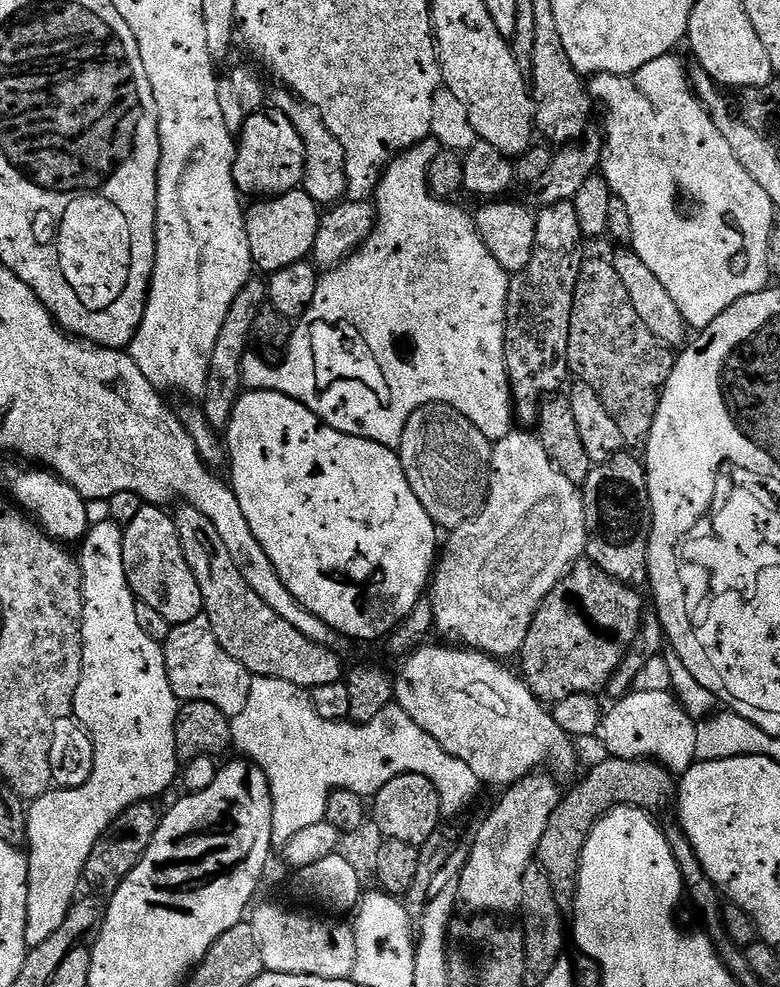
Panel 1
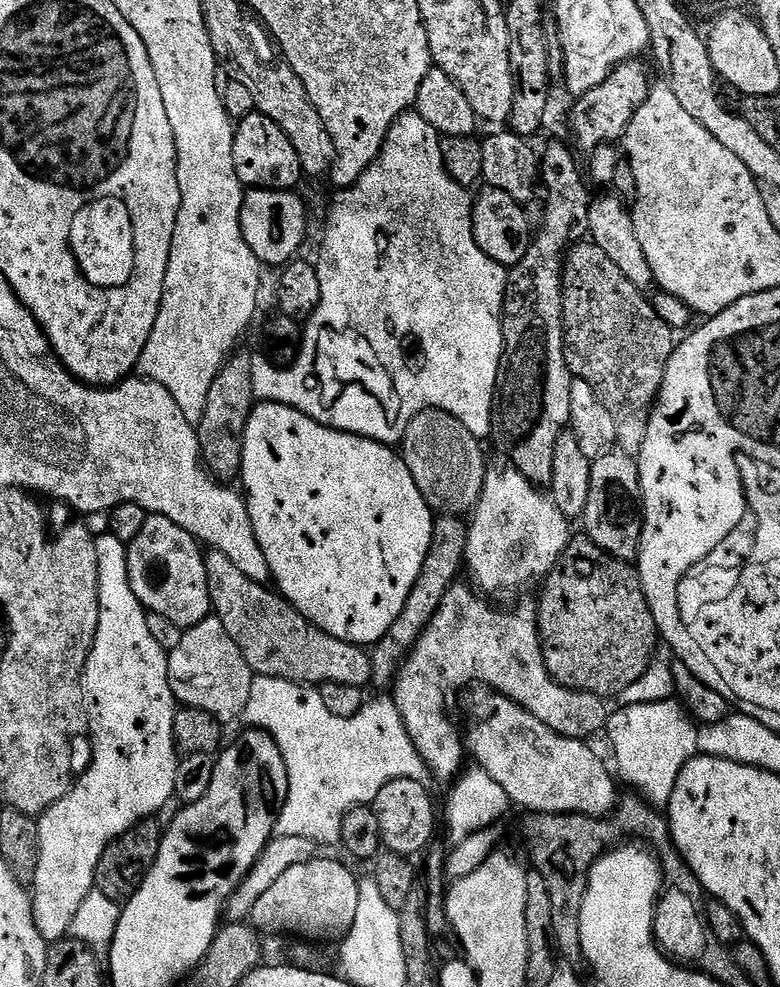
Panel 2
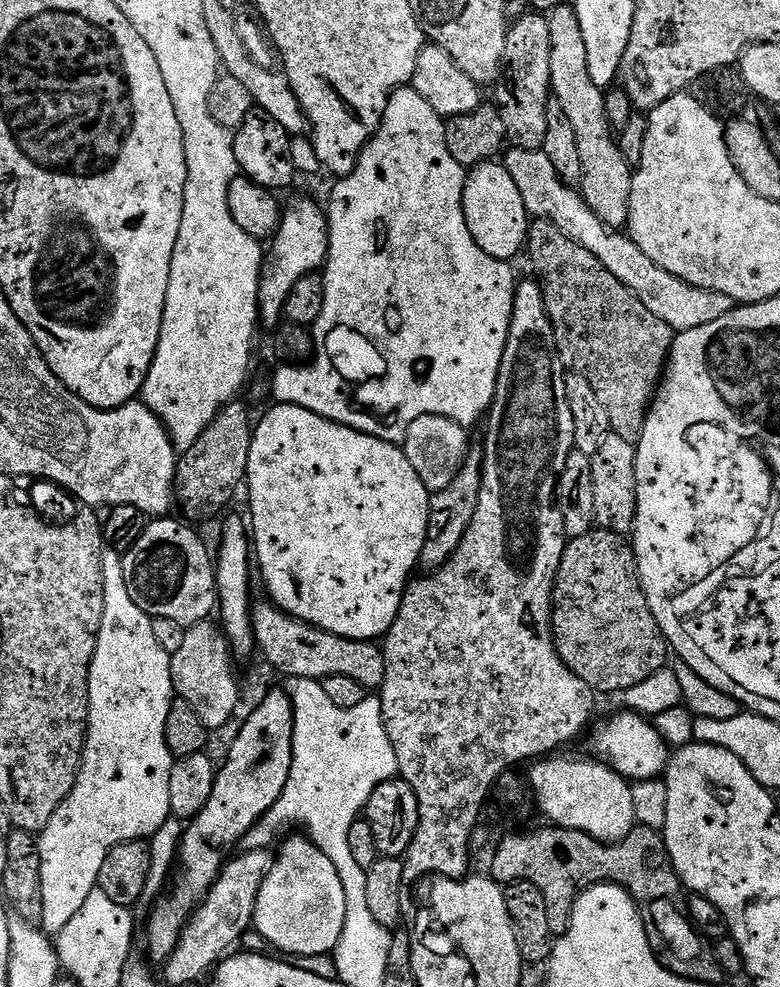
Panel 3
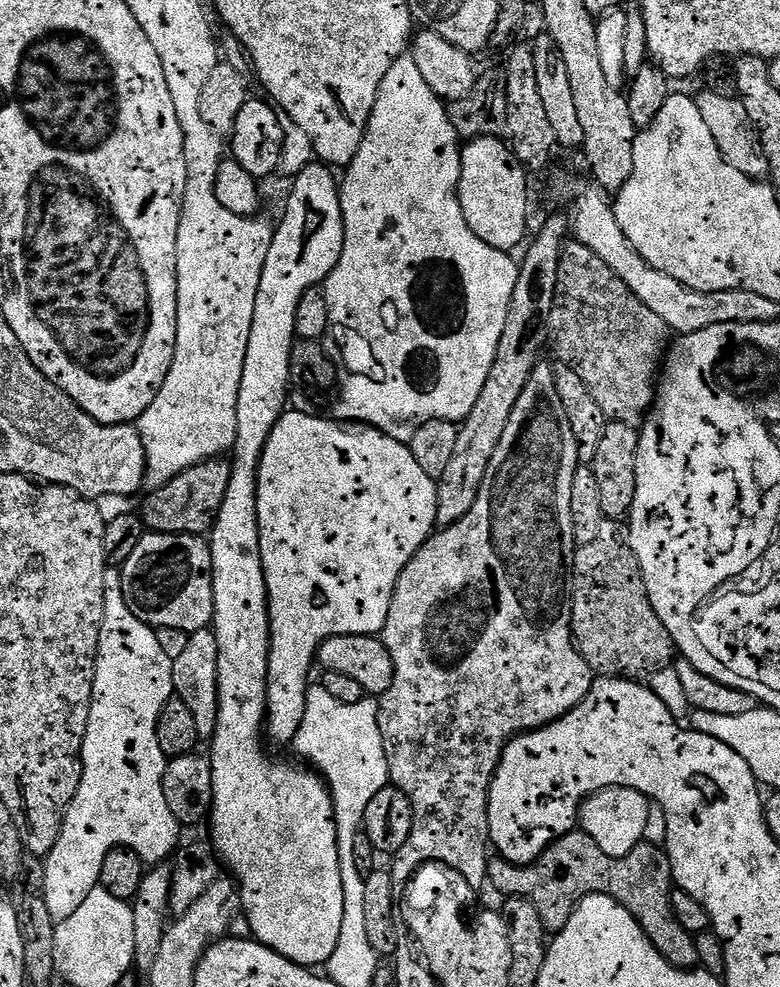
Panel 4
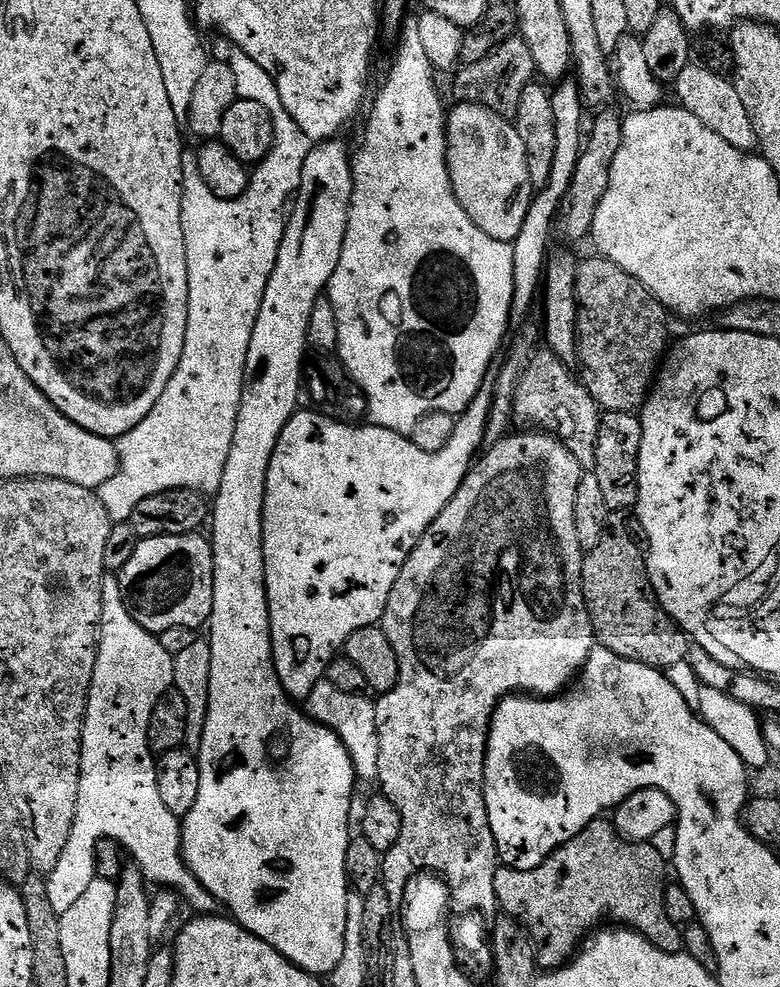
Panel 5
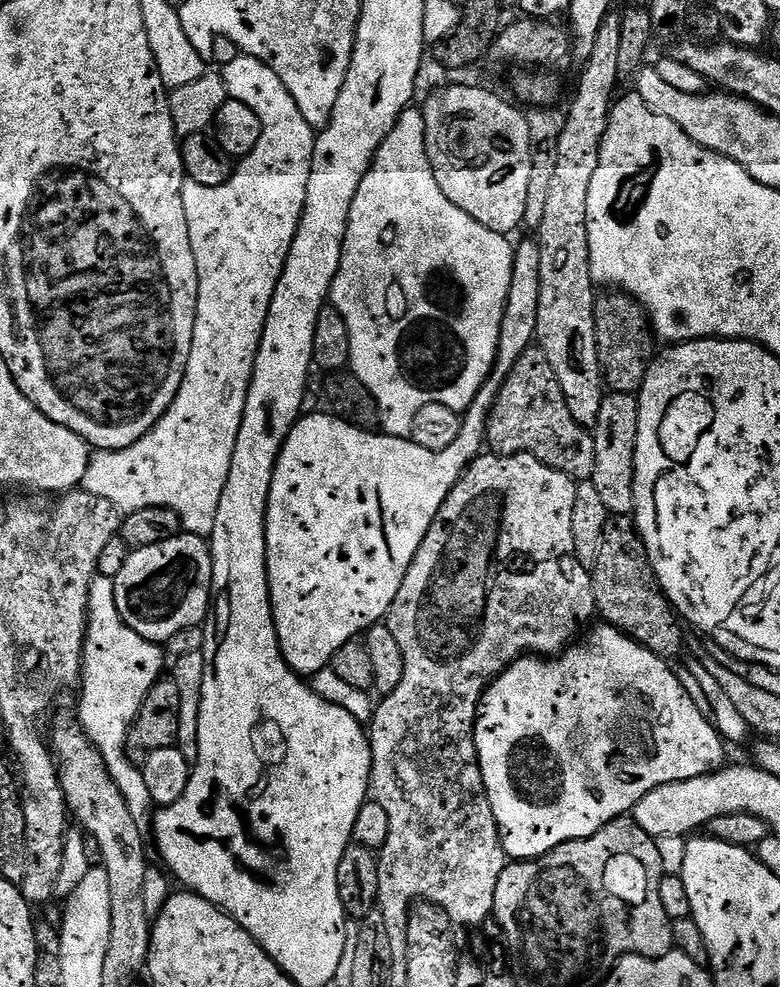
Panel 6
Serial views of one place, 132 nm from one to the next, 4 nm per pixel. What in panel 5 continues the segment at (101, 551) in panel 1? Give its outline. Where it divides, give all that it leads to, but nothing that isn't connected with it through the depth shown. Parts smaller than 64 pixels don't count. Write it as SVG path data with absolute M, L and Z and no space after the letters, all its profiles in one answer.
M112 574L105 575L104 585L102 586L100 639L96 649L96 665L94 666L92 685L90 686L90 694L88 695L88 709L84 715L84 733L80 739L82 762L80 763L80 785L78 786L78 802L76 803L76 813L74 814L74 830L70 830L70 842L66 842L66 850L62 850L62 858L58 858L58 866L54 866L54 870L47 873L46 876L50 903L58 913L63 914L66 910L70 910L70 906L74 906L74 902L78 902L78 898L82 898L82 894L86 894L86 886L90 886L90 882L96 879L94 850L98 846L100 840L117 840L125 853L134 861L136 867L140 869L141 874L143 874L145 881L147 881L149 885L159 886L161 889L171 889L179 896L181 901L187 904L188 900L189 906L194 910L193 913L201 916L214 916L221 911L222 906L218 902L218 898L214 898L214 894L210 894L206 890L206 886L202 886L202 882L198 882L198 878L194 878L194 874L186 866L184 851L182 850L182 832L180 830L182 823L181 817L170 814L170 810L166 810L166 806L162 803L162 794L158 794L158 782L156 781L156 765L158 760L148 744L148 723L154 714L154 706L156 703L160 700L161 696L166 695L173 687L173 674L174 666L172 665L172 656L166 654L166 650L162 650L162 642L159 638L153 635L153 633L147 632L142 626L138 626L138 622L134 622L130 610L126 610L126 602L122 598L119 579Z

